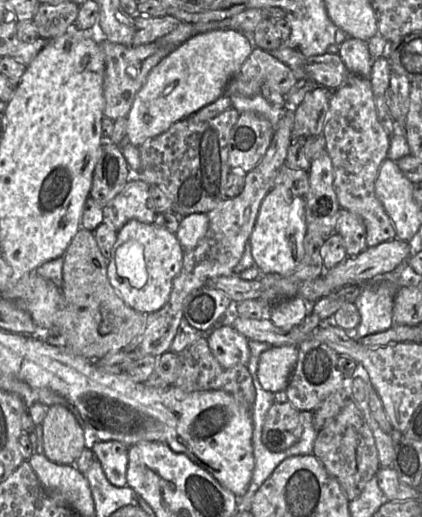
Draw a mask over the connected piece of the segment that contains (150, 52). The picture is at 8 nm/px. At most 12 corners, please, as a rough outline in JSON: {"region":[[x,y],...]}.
{"region":[[107,40],[103,115],[127,117],[150,71],[168,54],[156,42]]}

